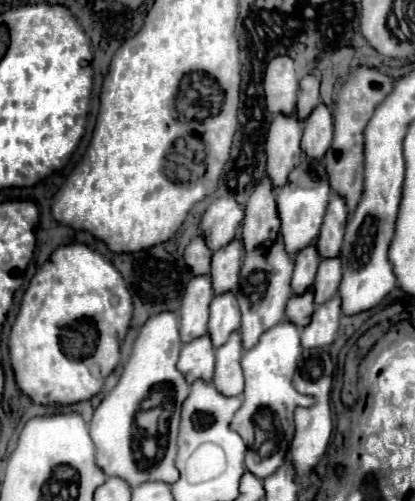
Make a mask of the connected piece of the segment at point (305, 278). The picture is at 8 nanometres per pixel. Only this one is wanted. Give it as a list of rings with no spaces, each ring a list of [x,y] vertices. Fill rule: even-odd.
[[[314,245],[296,253],[294,275],[292,275],[294,295],[302,295],[302,291],[306,291],[306,287],[312,287],[316,271],[318,271],[318,263],[320,263],[320,257],[318,257],[318,251]]]

